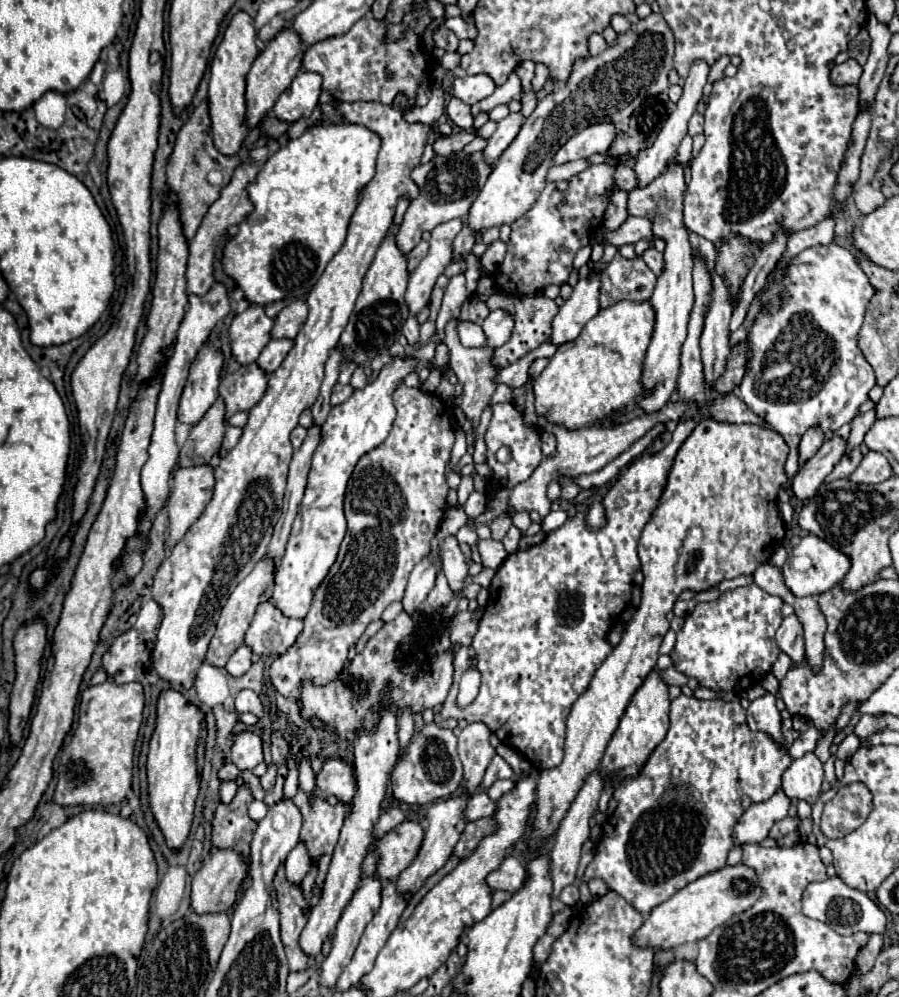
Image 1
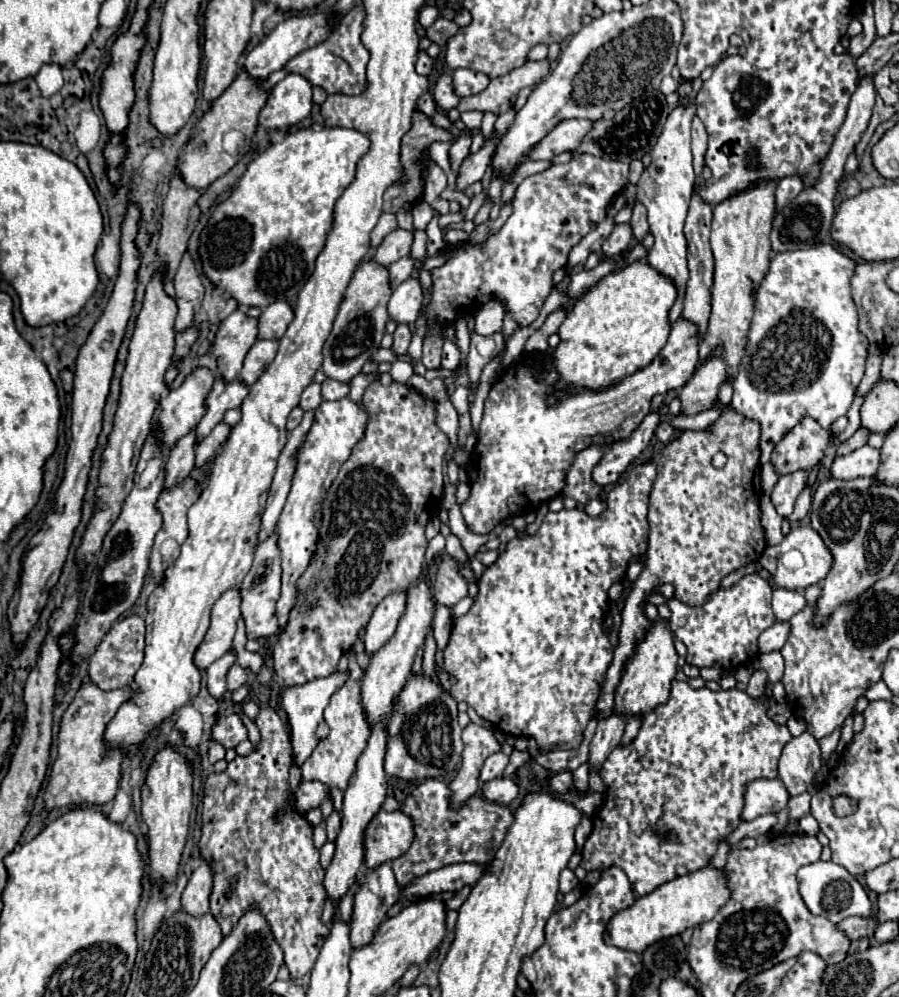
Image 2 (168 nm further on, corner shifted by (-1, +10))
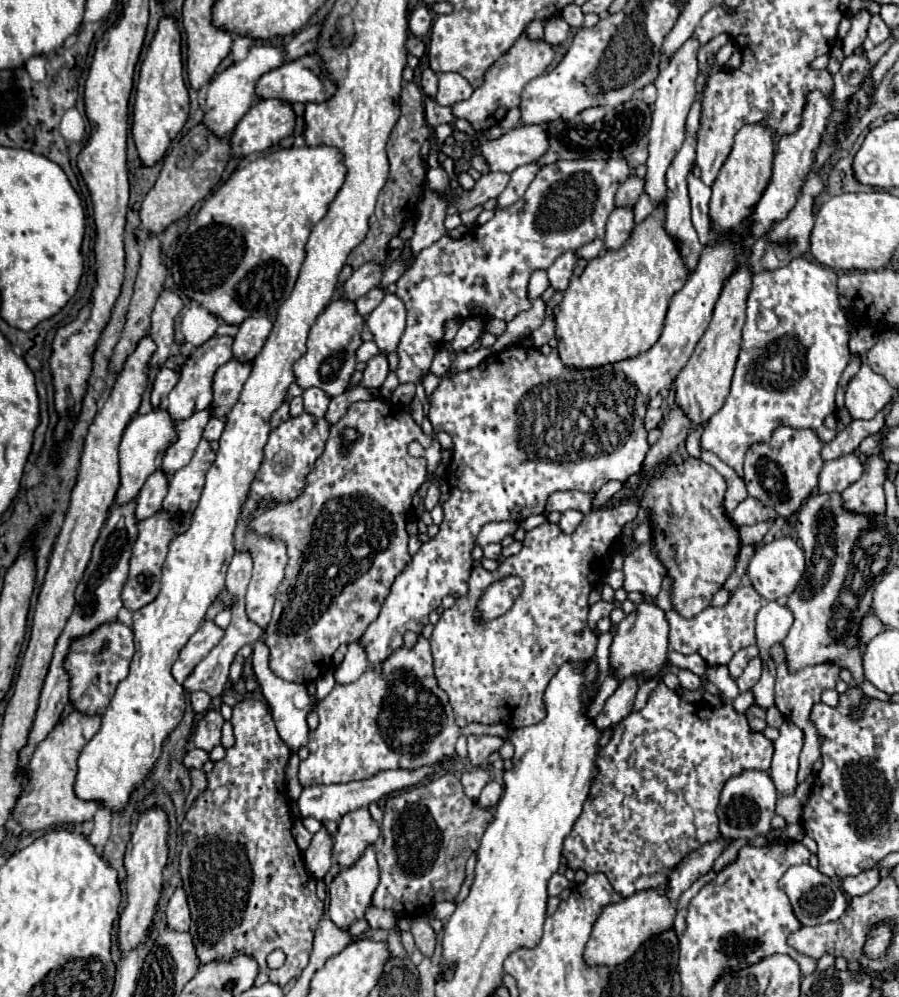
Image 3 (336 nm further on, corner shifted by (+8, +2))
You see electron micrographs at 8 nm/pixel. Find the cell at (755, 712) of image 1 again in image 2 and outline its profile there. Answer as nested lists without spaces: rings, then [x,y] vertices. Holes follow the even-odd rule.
[[[756,670],[748,682],[748,688],[746,692],[752,696],[752,698],[760,698],[764,694],[764,688],[766,688],[766,672],[764,670]]]

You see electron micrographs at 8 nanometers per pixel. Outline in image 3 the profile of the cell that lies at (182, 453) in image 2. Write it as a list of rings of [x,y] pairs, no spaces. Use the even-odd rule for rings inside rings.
[[[159,468],[157,472],[153,472],[153,476],[149,476],[149,480],[143,484],[137,496],[137,510],[135,510],[137,520],[149,518],[161,510],[167,488],[169,488],[169,476]]]

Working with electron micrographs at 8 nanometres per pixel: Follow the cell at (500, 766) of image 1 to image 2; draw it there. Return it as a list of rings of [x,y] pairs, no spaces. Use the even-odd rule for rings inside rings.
[[[496,752],[496,754],[488,756],[484,760],[484,766],[482,766],[482,772],[480,772],[480,780],[488,782],[488,780],[494,780],[494,778],[502,776],[506,764],[508,764],[508,756],[504,756],[502,752]]]

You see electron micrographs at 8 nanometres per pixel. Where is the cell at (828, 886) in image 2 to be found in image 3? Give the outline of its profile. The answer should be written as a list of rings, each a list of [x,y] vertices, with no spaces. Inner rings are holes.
[[[809,864],[791,866],[787,870],[787,874],[783,874],[783,878],[779,880],[779,886],[789,896],[791,904],[793,904],[793,912],[803,926],[819,926],[819,924],[827,924],[827,922],[835,922],[849,908],[849,900],[843,892],[841,884],[831,880],[829,876],[821,874],[817,868],[811,868]]]

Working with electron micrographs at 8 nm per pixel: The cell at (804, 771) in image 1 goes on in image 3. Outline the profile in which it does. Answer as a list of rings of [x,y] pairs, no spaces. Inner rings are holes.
[[[785,722],[779,728],[779,738],[775,744],[771,780],[781,796],[789,796],[797,788],[797,770],[799,770],[799,752],[803,746],[803,732],[793,724]]]

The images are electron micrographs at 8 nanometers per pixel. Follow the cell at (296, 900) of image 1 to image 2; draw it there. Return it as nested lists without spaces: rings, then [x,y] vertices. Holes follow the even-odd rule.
[[[262,706],[256,716],[260,730],[260,744],[248,756],[236,756],[228,762],[228,768],[220,774],[210,774],[204,782],[202,798],[202,836],[198,842],[200,856],[208,862],[214,884],[210,892],[210,914],[222,928],[222,936],[228,936],[238,920],[252,908],[264,914],[274,940],[284,950],[284,964],[290,970],[290,978],[302,978],[308,974],[320,954],[320,948],[330,934],[322,922],[322,908],[326,902],[324,868],[318,864],[318,848],[312,842],[312,826],[296,810],[290,808],[288,770],[294,764],[290,732],[284,720],[272,706]],[[230,782],[240,782],[242,790],[234,800],[224,798],[224,790]]]

